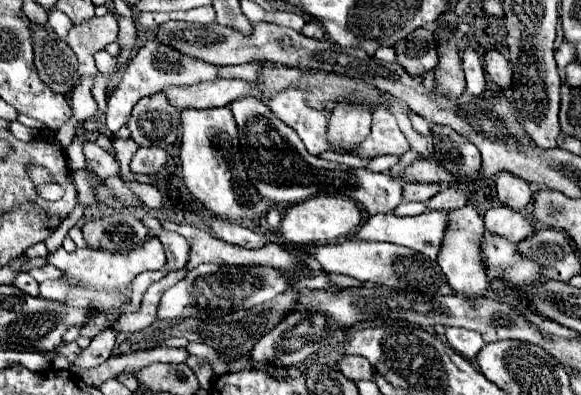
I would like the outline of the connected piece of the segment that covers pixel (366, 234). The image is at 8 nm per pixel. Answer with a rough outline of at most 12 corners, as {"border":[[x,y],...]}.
{"border":[[446,210],[370,216],[354,238],[400,244],[436,260]]}

